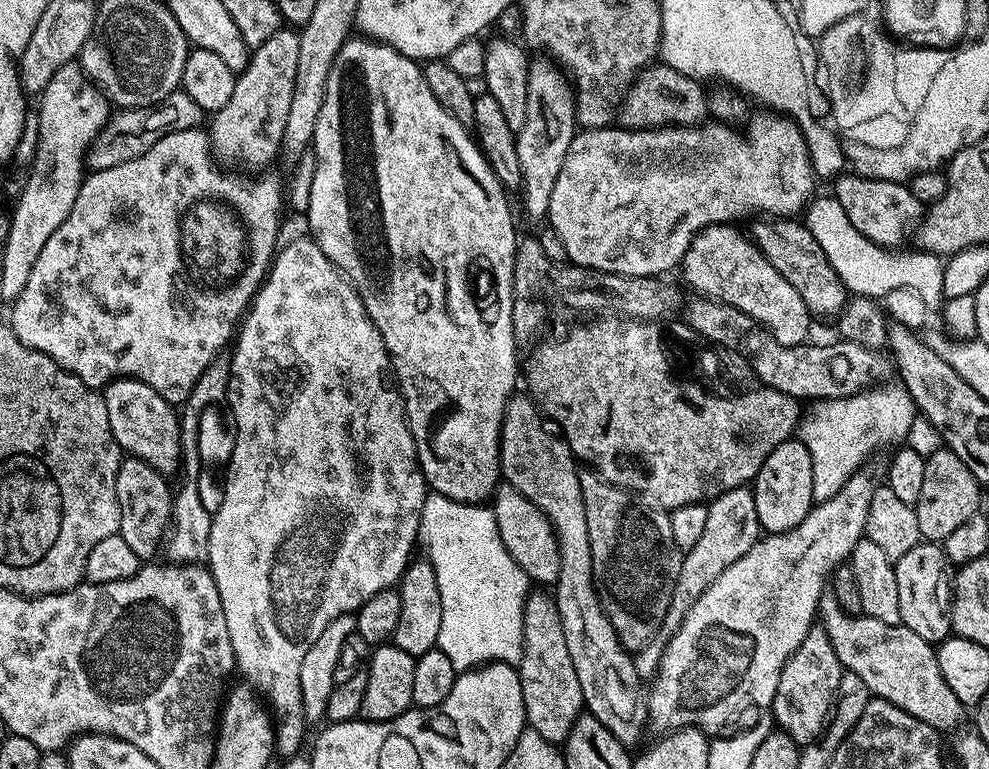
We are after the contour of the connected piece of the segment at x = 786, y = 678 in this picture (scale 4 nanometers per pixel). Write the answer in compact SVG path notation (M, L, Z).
M813 626L806 634L806 638L802 638L802 646L798 646L798 650L794 650L791 658L786 662L786 666L780 675L778 690L774 694L770 705L770 712L774 717L775 723L781 731L787 733L796 745L810 744L823 733L834 707L841 675L842 667L838 660L838 655L835 654L834 648L831 646L826 630L823 626Z

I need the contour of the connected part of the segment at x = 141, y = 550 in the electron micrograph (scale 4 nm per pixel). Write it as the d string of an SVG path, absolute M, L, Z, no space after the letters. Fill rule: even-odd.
M123 457L118 470L116 493L120 511L119 536L138 554L141 562L148 562L156 550L161 549L166 531L172 518L173 489L168 489L169 481L158 470L136 457Z

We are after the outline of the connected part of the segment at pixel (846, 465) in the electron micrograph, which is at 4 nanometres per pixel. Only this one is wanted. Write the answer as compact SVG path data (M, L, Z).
M902 386L892 389L867 389L838 400L819 401L814 410L803 419L800 439L810 450L814 478L812 497L822 501L833 497L863 467L868 452L874 451L884 438L903 439L916 419L917 409Z

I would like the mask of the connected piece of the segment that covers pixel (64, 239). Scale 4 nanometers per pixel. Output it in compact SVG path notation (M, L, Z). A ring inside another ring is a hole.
M187 128L178 130L174 134L166 134L166 138L154 142L154 146L150 146L150 150L146 150L146 154L142 154L138 158L130 158L130 162L110 166L110 170L98 170L85 175L84 184L78 190L78 198L74 198L74 210L70 210L66 222L62 222L62 226L58 226L58 230L54 230L54 234L50 234L46 246L42 246L42 254L38 254L38 262L34 262L34 270L30 270L30 279L26 281L28 292L22 290L22 294L18 294L18 298L11 301L12 321L10 321L10 327L12 333L26 346L54 358L54 362L59 368L74 373L79 380L86 382L86 386L100 390L105 384L117 378L141 380L146 382L146 386L150 386L155 392L160 393L168 404L182 406L190 398L194 386L202 378L204 371L223 353L220 351L227 344L229 347L233 343L238 326L228 324L228 320L232 320L232 316L236 316L236 312L242 316L245 315L240 311L240 300L252 302L248 299L248 284L244 284L244 292L240 292L240 288L232 288L232 276L236 276L236 272L240 272L240 252L245 252L244 232L240 232L240 222L242 218L247 217L258 218L258 226L263 226L278 236L281 235L279 182L271 174L265 174L263 178L259 179L259 185L248 184L248 180L244 180L244 184L236 184L236 180L232 180L232 176L220 176L220 172L216 172L216 168L212 168L212 164L208 164L207 144L204 141L204 136L199 134L199 128ZM228 192L244 192L244 209L240 213L232 212L232 208L228 208L228 204L236 204L236 196L228 196ZM176 200L180 200L180 208L184 208L184 204L188 204L188 208L192 208L192 200L196 200L195 253L191 258L191 264L196 269L196 288L192 288L192 283L187 281L181 271L179 250L176 248Z

